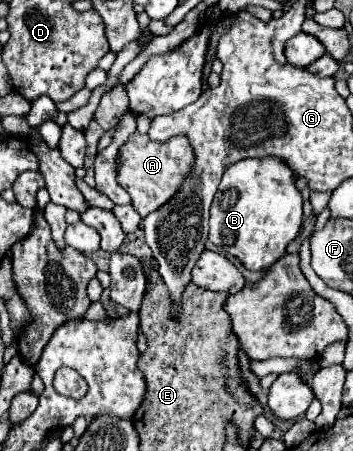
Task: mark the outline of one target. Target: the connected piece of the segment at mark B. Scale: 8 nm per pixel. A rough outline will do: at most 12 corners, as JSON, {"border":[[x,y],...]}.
{"border":[[282,161],[230,165],[208,239],[268,271],[302,225]]}

